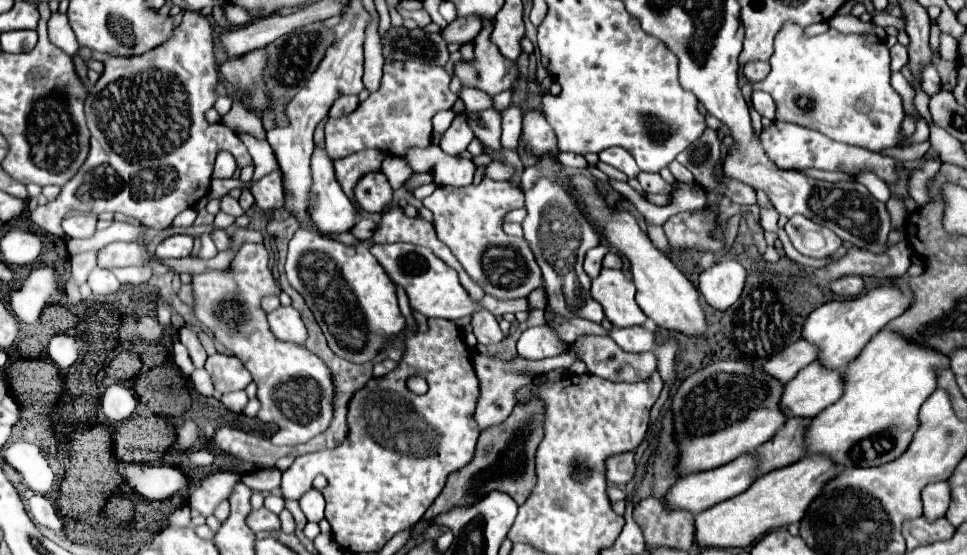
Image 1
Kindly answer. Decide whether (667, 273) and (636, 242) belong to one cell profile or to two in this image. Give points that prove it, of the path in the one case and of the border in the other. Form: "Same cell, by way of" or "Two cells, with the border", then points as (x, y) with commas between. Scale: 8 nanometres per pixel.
Same cell, by way of (648, 261)

